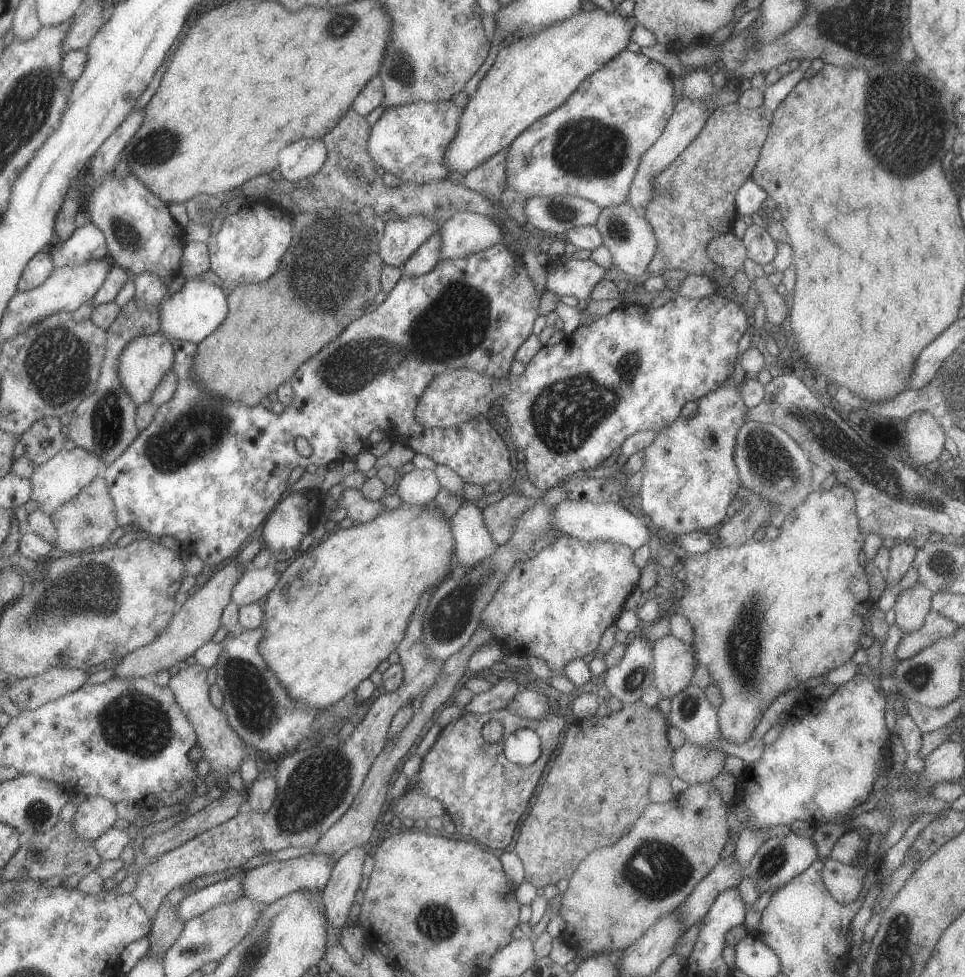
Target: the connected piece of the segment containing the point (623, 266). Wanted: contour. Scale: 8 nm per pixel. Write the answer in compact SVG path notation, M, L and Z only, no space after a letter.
M630 203L613 207L604 207L595 224L603 238L603 245L610 251L614 269L620 269L628 279L639 281L646 277L647 268L654 258L657 238L644 213L635 209Z

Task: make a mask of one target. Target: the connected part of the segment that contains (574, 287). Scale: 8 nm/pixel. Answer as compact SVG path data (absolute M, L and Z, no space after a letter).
M563 255L548 269L547 290L560 298L574 296L583 304L591 297L594 286L605 279L607 273L612 273L590 259L580 261Z

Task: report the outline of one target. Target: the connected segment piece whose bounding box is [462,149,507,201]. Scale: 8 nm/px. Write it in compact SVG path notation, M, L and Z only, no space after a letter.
M507 149L501 150L479 167L464 175L463 183L474 192L493 196L494 200L507 189L506 162Z

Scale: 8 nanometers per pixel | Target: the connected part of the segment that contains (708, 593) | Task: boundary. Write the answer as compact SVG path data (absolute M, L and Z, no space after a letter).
M842 483L834 484L830 490L817 490L810 492L804 504L796 507L796 510L790 510L786 514L786 520L782 523L780 535L774 540L766 538L762 540L750 539L742 546L728 546L728 548L710 549L704 553L690 553L685 555L684 571L680 575L686 584L686 594L682 598L673 598L671 611L676 614L683 614L686 620L690 622L694 630L694 643L692 648L695 650L697 666L706 666L710 672L712 684L720 688L722 694L722 704L717 707L718 718L720 722L721 734L731 743L745 743L751 736L752 732L760 722L762 716L770 704L784 692L794 690L812 678L823 677L836 668L844 665L851 660L856 650L861 648L859 638L864 627L864 616L876 606L874 599L870 596L870 584L866 570L860 564L858 554L864 546L865 535L860 530L860 518L856 512L856 498L852 490Z

